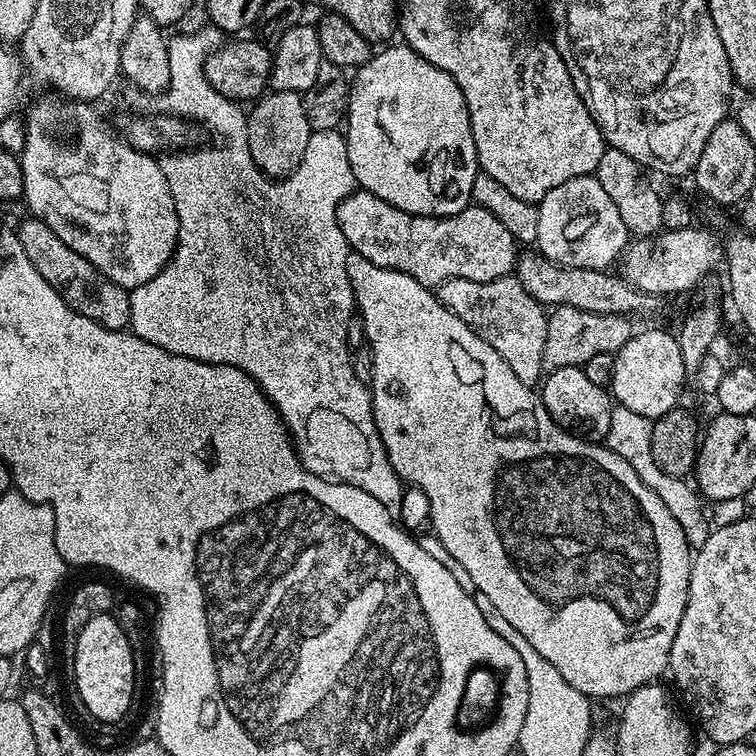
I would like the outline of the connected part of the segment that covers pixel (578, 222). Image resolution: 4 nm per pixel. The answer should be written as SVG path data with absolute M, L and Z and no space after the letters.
M595 175L579 176L556 186L540 201L538 210L538 238L535 245L542 256L550 258L556 264L606 270L623 257L624 250L630 243L630 233L626 222L622 222L622 214L618 214L618 206L611 201L610 194L606 193Z

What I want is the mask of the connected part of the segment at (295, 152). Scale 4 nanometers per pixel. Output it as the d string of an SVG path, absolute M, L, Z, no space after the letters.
M272 90L259 97L251 108L247 113L248 145L254 162L261 172L273 178L290 175L304 161L308 154L308 143L314 135L303 110L303 95L299 92Z

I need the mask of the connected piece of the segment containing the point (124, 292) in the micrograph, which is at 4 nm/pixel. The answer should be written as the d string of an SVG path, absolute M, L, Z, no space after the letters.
M27 218L18 227L18 235L22 242L22 250L26 250L26 258L30 258L34 270L54 286L54 290L75 312L90 318L90 322L98 322L98 326L109 328L115 332L125 331L130 325L129 289L118 286L118 282L110 282L106 274L102 274L78 250L66 246L46 222L35 218Z

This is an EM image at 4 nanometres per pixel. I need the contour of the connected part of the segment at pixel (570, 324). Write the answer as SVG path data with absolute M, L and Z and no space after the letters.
M557 305L548 315L546 348L543 351L545 371L565 369L566 366L583 367L591 357L602 353L613 353L621 349L634 334L634 327L625 316L596 315L577 307Z

